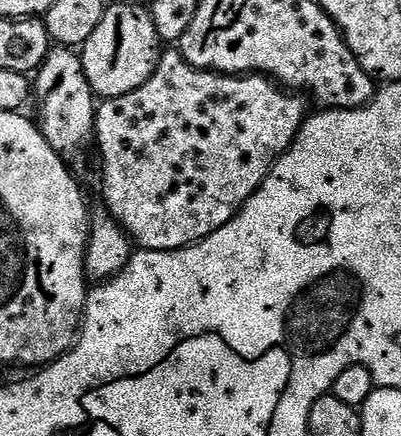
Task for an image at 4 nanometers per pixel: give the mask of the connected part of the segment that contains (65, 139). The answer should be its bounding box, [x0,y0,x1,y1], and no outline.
[35,46,99,174]

